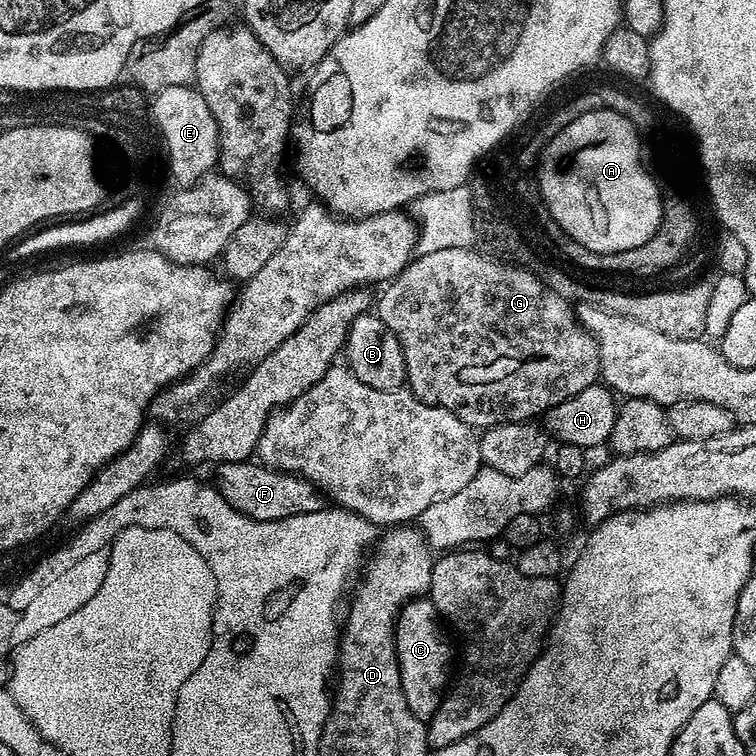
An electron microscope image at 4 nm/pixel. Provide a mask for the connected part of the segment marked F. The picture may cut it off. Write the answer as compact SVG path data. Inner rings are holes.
M251 459L217 464L214 472L214 487L218 494L222 494L222 498L226 498L230 506L234 506L234 510L255 520L281 520L307 512L325 511L324 493L309 480L303 480L301 476L292 476L288 472L278 471L277 468L267 468L265 464L253 462Z

